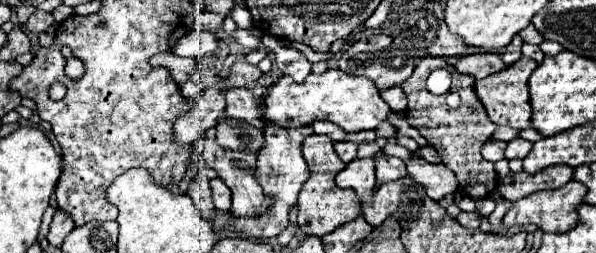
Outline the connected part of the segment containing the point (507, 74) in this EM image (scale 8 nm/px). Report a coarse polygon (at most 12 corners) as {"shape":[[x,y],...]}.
{"shape":[[516,65],[474,83],[496,125],[530,127],[528,77],[538,67]]}

